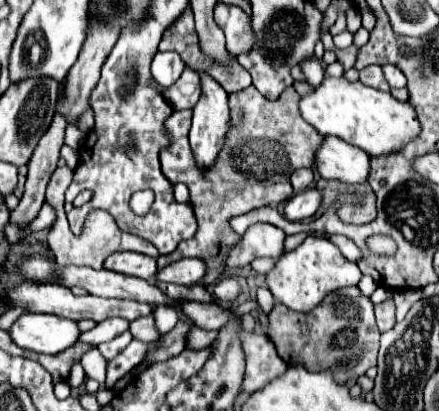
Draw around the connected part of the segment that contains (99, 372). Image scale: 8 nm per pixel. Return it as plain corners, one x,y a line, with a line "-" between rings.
93,346
89,352
83,354
81,366
85,368
87,378
97,380
101,386
105,384
105,368
107,368
107,360
101,356
101,352
97,350
97,346

